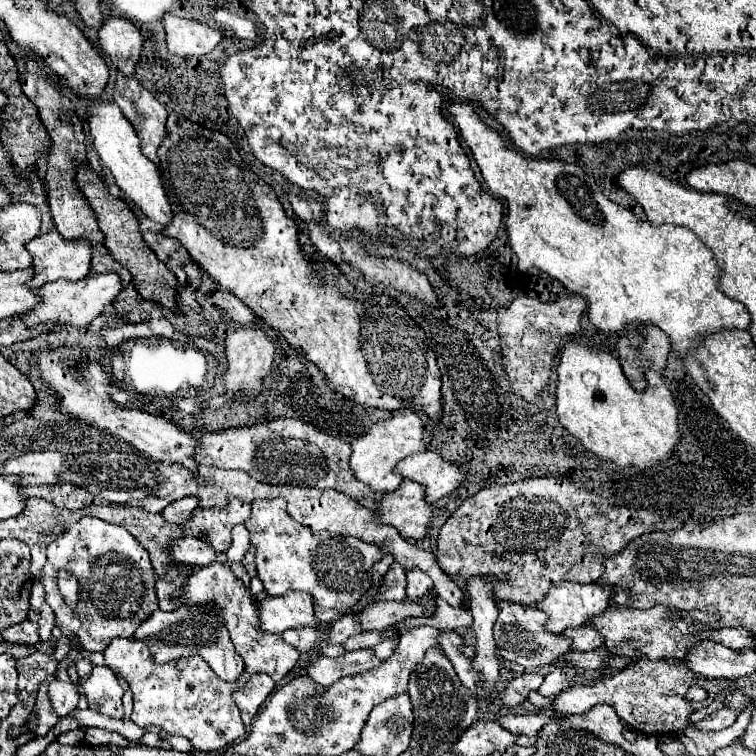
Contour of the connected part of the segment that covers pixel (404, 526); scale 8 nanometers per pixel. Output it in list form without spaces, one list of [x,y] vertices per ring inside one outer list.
[[[404,479],[396,491],[384,495],[380,505],[380,513],[376,513],[378,521],[384,525],[392,525],[400,531],[402,537],[422,539],[430,529],[432,507],[424,499],[426,487],[420,483]]]

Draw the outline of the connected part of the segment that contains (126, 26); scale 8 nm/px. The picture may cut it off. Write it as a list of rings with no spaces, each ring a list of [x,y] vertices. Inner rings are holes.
[[[124,17],[108,19],[98,31],[102,51],[124,75],[132,75],[142,51],[142,35],[132,21]]]

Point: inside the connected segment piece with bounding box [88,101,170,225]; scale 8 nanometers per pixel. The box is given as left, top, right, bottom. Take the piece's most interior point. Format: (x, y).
(116, 141)

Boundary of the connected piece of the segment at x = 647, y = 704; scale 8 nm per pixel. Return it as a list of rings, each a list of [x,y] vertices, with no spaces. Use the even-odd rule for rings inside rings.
[[[636,659],[632,665],[618,671],[618,675],[612,675],[610,679],[598,681],[596,685],[572,687],[568,691],[558,693],[554,709],[566,715],[580,715],[588,711],[592,705],[606,703],[612,705],[616,713],[636,731],[674,737],[688,727],[698,729],[696,723],[692,721],[692,715],[698,709],[694,707],[694,701],[686,697],[694,679],[706,679],[706,677],[694,673],[690,667],[686,667],[686,663],[678,659],[658,659],[658,661]]]

